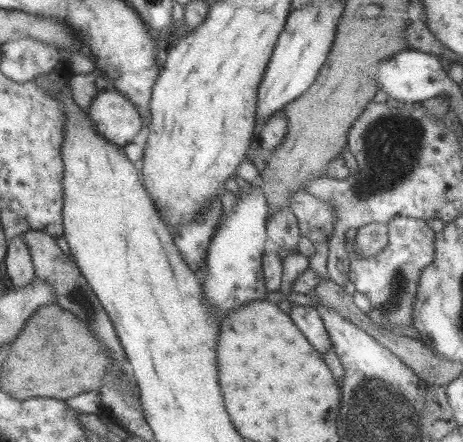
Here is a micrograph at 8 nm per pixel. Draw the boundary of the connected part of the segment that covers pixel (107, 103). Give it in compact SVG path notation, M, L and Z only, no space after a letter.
M112 88L98 90L86 111L92 127L117 147L129 144L145 123L136 105Z

